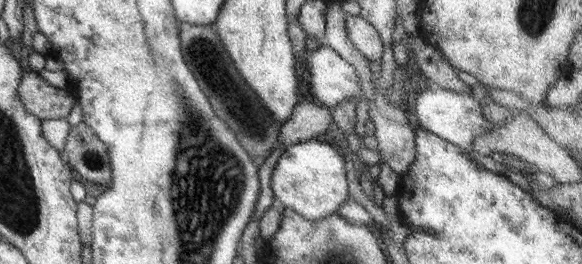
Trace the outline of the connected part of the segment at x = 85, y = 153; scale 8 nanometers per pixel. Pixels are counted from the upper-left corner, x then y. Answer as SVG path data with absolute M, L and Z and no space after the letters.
M83 122L70 128L61 154L76 178L93 183L111 183L107 146Z

